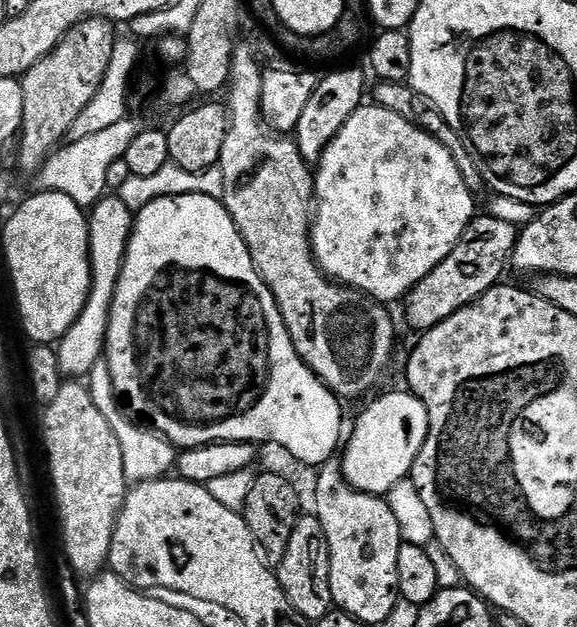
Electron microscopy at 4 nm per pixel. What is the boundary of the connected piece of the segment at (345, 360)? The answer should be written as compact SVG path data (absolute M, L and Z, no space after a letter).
M237 48L232 54L232 66L226 86L228 101L228 130L226 143L222 143L219 168L224 180L223 202L232 221L238 227L242 239L252 256L254 267L266 283L274 303L286 323L286 331L298 351L298 355L320 382L341 399L360 397L371 391L376 380L388 365L392 344L396 341L396 329L385 306L373 301L366 294L339 284L320 270L320 264L312 254L312 218L314 216L314 173L309 162L302 159L295 140L291 136L272 132L260 114L260 96L264 69L248 49Z

